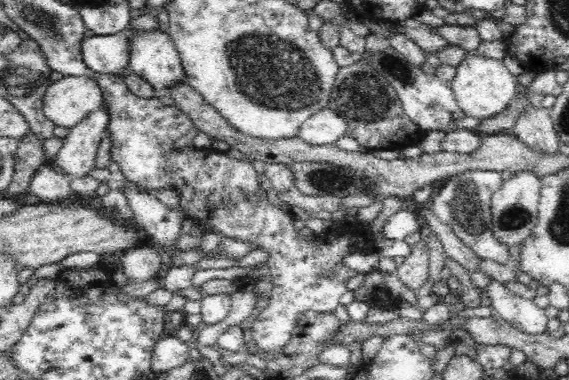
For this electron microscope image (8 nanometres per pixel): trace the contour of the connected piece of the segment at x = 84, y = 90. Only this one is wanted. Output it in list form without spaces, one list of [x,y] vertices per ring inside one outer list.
[[[64,76],[45,88],[43,112],[57,126],[70,129],[102,104],[102,89],[94,77]]]

